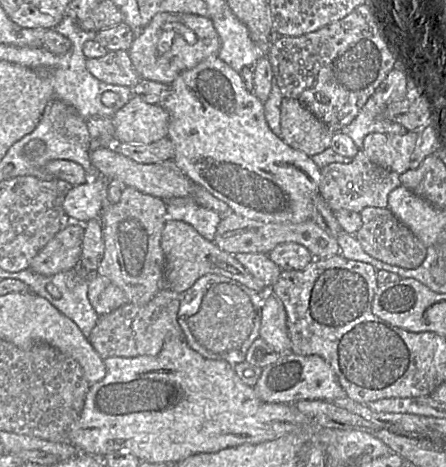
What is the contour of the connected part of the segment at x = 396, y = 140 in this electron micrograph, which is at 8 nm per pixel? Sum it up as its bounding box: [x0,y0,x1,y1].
[360,130,419,174]

